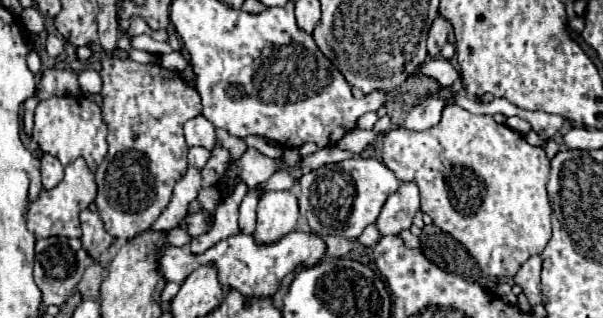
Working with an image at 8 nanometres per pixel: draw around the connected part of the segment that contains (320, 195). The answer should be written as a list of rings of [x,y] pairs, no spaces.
[[[354,157],[342,163],[312,169],[300,179],[300,213],[306,217],[312,231],[322,235],[340,235],[358,239],[360,233],[376,223],[386,199],[400,187],[394,173],[378,159]]]

